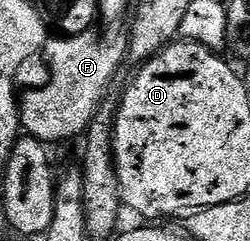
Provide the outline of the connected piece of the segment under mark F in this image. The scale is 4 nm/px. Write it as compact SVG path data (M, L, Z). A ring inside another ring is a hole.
M96 32L86 34L73 34L71 36L49 37L42 51L42 59L48 65L48 83L37 90L23 91L19 99L20 125L23 133L30 138L36 138L39 142L53 144L52 142L64 142L67 138L76 138L85 133L92 125L96 112L101 102L105 101L108 85L116 74L120 65L125 65L128 53L128 40L122 33L104 34L99 38Z

